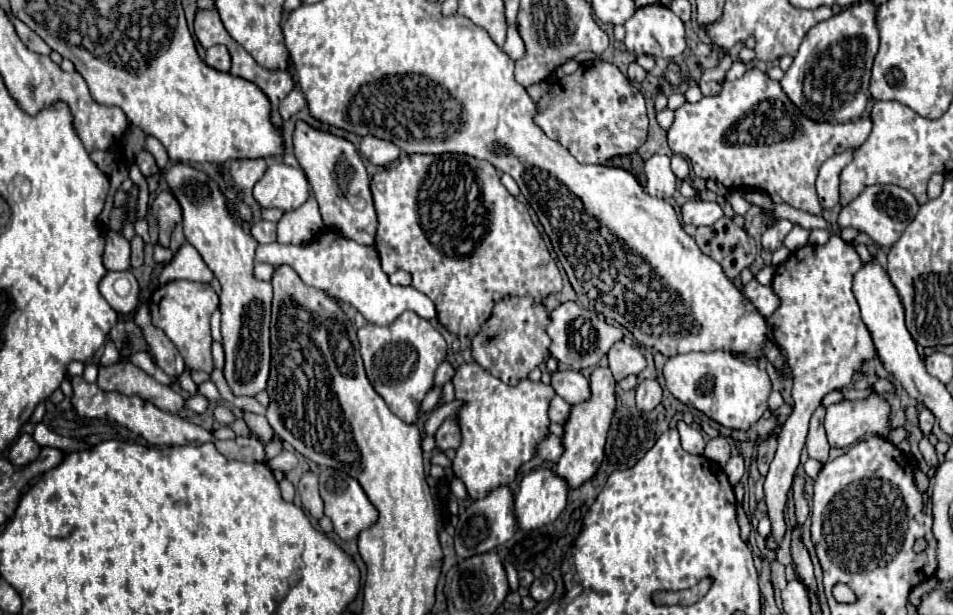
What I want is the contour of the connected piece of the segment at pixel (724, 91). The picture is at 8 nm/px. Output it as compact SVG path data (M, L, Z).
M749 69L743 77L725 81L717 95L679 107L667 141L673 153L689 157L701 179L715 179L733 191L751 187L779 195L795 209L821 215L823 209L815 191L819 167L835 153L861 147L869 133L871 119L867 115L843 125L807 119L783 93L779 81L771 81L759 69Z

